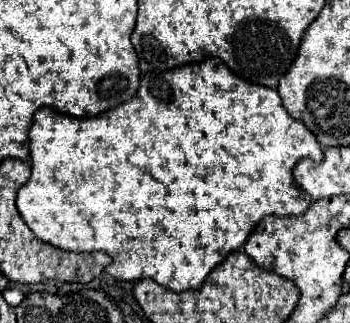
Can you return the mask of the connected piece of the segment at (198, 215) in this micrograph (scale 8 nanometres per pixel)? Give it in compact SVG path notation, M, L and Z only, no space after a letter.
M214 56L204 58L198 64L186 64L178 70L160 72L160 74L144 74L140 82L138 94L126 102L120 104L120 108L112 108L110 112L102 112L94 118L74 118L66 114L56 114L52 108L40 108L34 114L32 126L28 130L30 136L30 158L32 158L32 176L30 180L18 190L16 206L24 222L30 226L30 230L44 242L52 244L60 250L70 252L106 252L112 258L112 264L106 268L106 272L120 280L142 280L152 278L158 284L170 288L170 290L198 290L206 276L234 250L238 250L250 232L256 228L256 224L268 216L302 216L308 206L312 204L310 196L302 192L300 186L296 186L292 171L294 166L302 158L312 158L314 162L324 160L322 148L316 144L314 134L304 128L302 122L294 120L286 108L280 102L280 96L272 88L262 88L258 84L244 82L236 74L226 68L226 64Z

